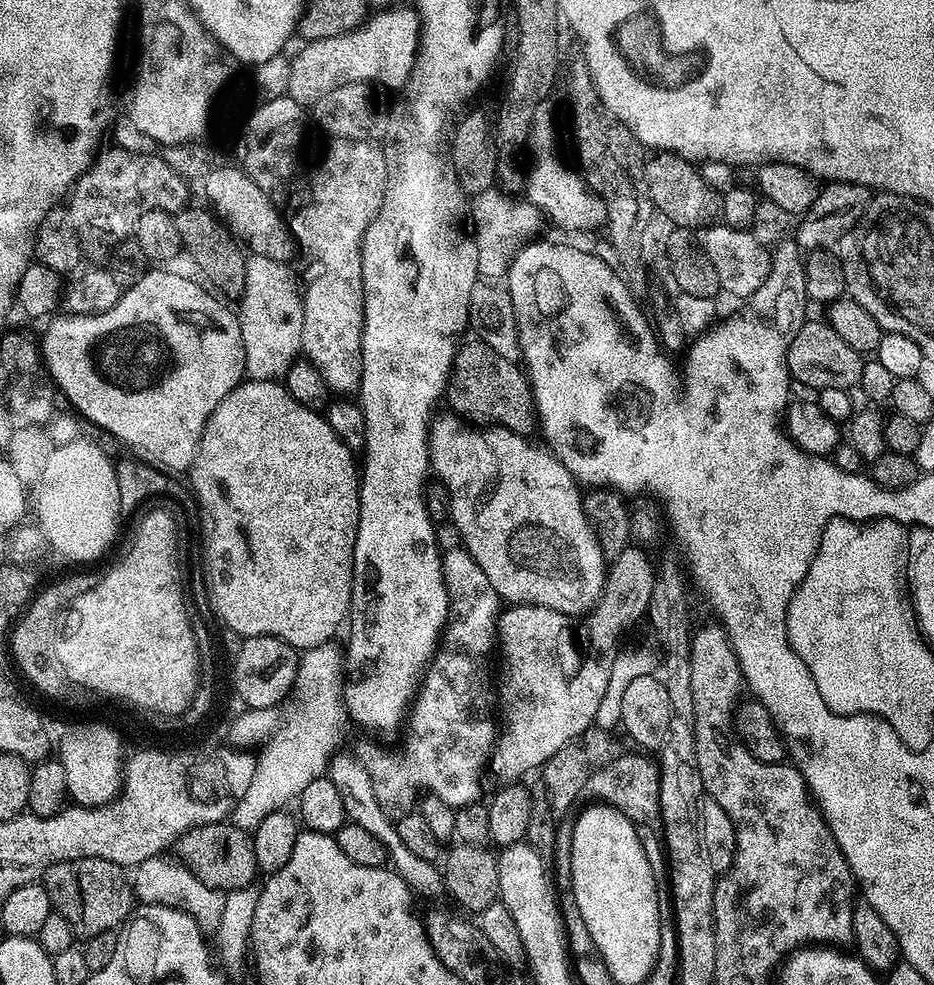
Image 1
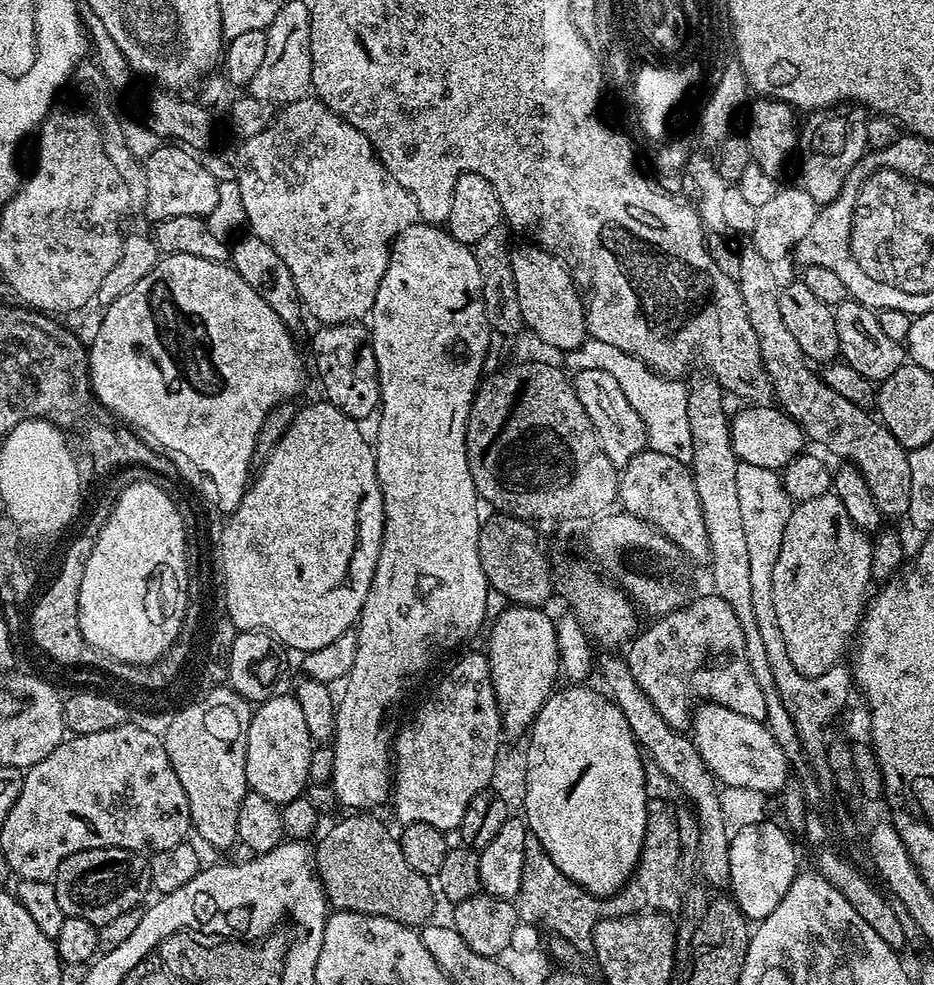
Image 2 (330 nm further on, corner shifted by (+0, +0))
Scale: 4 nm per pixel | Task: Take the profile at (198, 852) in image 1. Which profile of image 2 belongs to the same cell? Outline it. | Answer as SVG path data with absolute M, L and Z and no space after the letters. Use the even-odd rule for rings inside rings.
M348 814L345 820L338 821L317 844L314 844L316 877L324 888L329 905L336 910L381 916L409 926L423 926L429 923L433 919L432 892L434 896L429 877L418 874L418 870L410 870L406 858L402 858L399 839L395 835L391 836L374 817L368 815L372 814Z

